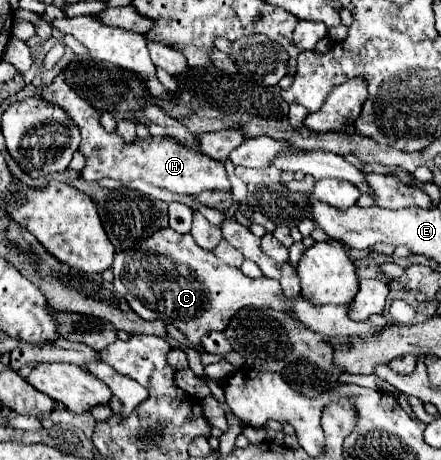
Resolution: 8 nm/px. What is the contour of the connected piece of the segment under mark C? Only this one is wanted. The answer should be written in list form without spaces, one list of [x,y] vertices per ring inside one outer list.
[[[170,228],[158,230],[146,238],[140,248],[140,254],[116,254],[114,258],[114,288],[126,298],[130,308],[144,320],[162,320],[174,324],[182,334],[188,336],[190,344],[202,346],[202,336],[210,330],[226,330],[230,318],[246,306],[268,306],[274,310],[286,310],[296,320],[300,320],[310,330],[326,338],[336,336],[372,336],[380,332],[388,320],[382,314],[374,314],[364,322],[354,322],[348,318],[350,306],[314,306],[306,298],[298,296],[294,300],[286,298],[280,282],[274,282],[266,276],[250,280],[238,268],[224,264],[212,252],[202,250],[190,234],[178,234]]]

